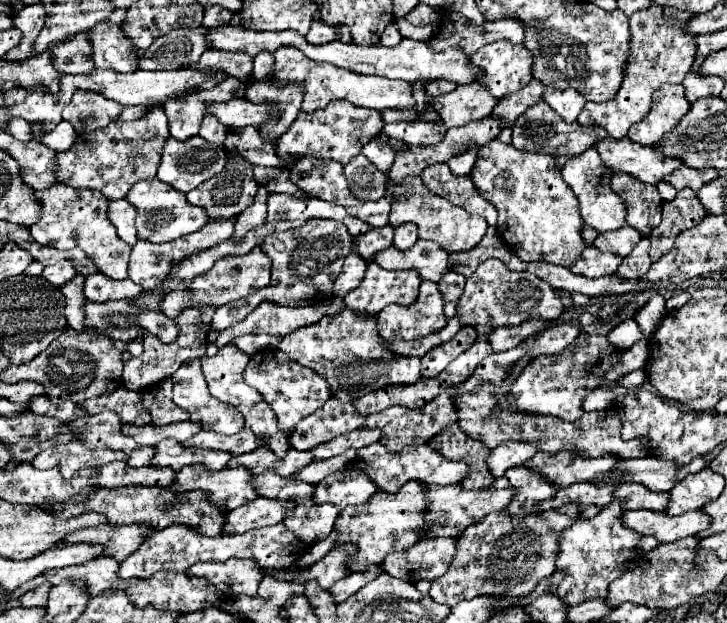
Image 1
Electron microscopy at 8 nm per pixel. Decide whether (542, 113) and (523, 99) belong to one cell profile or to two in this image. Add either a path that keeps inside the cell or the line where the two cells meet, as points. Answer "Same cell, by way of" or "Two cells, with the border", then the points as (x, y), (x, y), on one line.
Two cells, with the border (511, 127), (524, 112), (528, 111), (530, 106), (543, 101)

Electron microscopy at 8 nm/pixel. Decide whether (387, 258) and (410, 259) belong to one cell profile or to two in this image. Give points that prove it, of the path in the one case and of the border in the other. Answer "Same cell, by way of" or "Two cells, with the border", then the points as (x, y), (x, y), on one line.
Same cell, by way of (399, 263)

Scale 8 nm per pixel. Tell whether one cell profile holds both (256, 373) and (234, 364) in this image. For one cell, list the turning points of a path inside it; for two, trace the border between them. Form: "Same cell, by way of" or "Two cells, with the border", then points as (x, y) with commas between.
Two cells, with the border (250, 357), (250, 361), (243, 373), (244, 382), (248, 386), (255, 388), (257, 393), (260, 393), (260, 396), (272, 407), (272, 410)

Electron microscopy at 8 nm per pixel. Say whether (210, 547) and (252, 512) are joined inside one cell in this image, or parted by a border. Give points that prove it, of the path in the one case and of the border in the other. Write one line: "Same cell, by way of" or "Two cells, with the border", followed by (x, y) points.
Two cells, with the border (222, 535), (245, 534), (250, 530), (260, 529), (266, 526), (273, 526), (274, 524), (283, 522)

